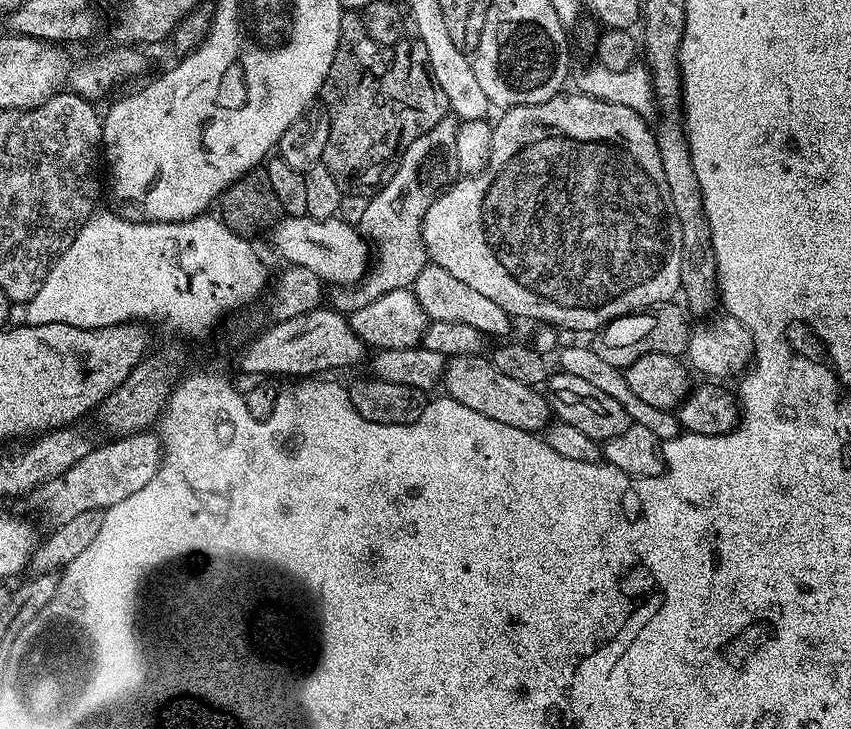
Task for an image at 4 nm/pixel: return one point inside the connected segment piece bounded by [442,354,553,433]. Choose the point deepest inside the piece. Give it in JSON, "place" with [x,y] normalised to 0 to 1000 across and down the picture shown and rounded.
{"place":[556,521]}

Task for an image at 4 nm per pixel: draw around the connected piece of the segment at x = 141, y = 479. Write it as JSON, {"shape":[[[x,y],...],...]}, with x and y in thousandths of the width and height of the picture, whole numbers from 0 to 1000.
{"shape":[[[167,591],[153,598],[133,602],[133,609],[122,609],[119,615],[109,613],[100,620],[99,627],[82,639],[74,653],[54,658],[40,676],[40,684],[47,690],[52,708],[61,713],[62,720],[82,716],[92,705],[121,702],[122,698],[162,678],[181,650],[186,650],[190,635],[190,610],[187,597],[177,591]]]}

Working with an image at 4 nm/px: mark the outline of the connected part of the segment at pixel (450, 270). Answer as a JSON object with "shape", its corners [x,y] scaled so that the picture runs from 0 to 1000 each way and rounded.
{"shape":[[[659,129],[659,130],[657,130],[657,132],[652,132],[652,133],[651,133],[651,134],[646,134],[646,136],[645,136],[645,137],[643,137],[643,139],[642,139],[642,140],[632,140],[632,141],[631,141],[631,143],[624,143],[624,144],[623,144],[623,145],[609,145],[609,147],[608,147],[608,148],[599,148],[599,150],[596,150],[596,152],[593,152],[593,154],[592,154],[592,155],[591,155],[591,158],[589,158],[589,159],[592,159],[592,160],[590,160],[590,162],[589,162],[589,165],[588,165],[588,166],[585,166],[585,167],[584,167],[584,166],[582,166],[582,170],[580,170],[580,174],[579,174],[579,178],[578,178],[578,193],[577,193],[577,195],[576,195],[576,217],[575,217],[575,218],[573,218],[573,221],[572,221],[572,222],[571,222],[571,228],[570,228],[570,229],[569,229],[569,230],[568,230],[568,233],[565,233],[565,236],[562,236],[562,237],[558,237],[558,240],[555,240],[555,239],[550,239],[550,240],[546,240],[546,241],[545,241],[545,243],[544,243],[544,244],[541,244],[541,246],[537,246],[537,248],[536,248],[536,251],[535,251],[535,252],[532,252],[532,254],[531,254],[531,257],[530,257],[530,258],[525,258],[525,259],[524,259],[524,261],[523,261],[523,263],[522,263],[522,265],[521,265],[521,266],[518,266],[518,267],[517,267],[517,270],[516,270],[516,272],[515,272],[515,273],[512,273],[512,276],[511,276],[511,277],[510,277],[510,283],[505,283],[505,288],[501,288],[501,294],[499,294],[499,295],[498,295],[498,309],[497,309],[497,310],[496,310],[496,321],[495,321],[495,322],[494,322],[494,325],[495,325],[495,328],[497,328],[497,329],[498,329],[498,342],[501,342],[501,343],[502,343],[502,346],[503,346],[503,355],[504,355],[504,358],[506,358],[506,361],[509,361],[509,362],[514,362],[514,364],[515,364],[515,365],[517,365],[517,366],[518,366],[518,368],[519,368],[519,370],[524,370],[524,376],[531,376],[531,377],[532,377],[532,379],[533,379],[533,381],[538,381],[538,387],[548,387],[548,392],[552,392],[552,398],[562,398],[562,403],[568,403],[568,406],[570,406],[570,409],[576,409],[576,410],[577,410],[577,413],[579,413],[579,414],[585,414],[585,420],[590,420],[590,425],[595,425],[595,427],[596,427],[596,428],[597,428],[597,431],[598,431],[598,435],[602,435],[602,436],[608,436],[608,435],[606,435],[606,433],[617,433],[617,436],[618,436],[618,438],[620,438],[620,439],[635,439],[635,440],[630,440],[630,442],[638,442],[638,443],[639,443],[639,444],[640,444],[640,446],[644,446],[644,447],[652,447],[652,449],[653,449],[653,450],[655,450],[655,451],[658,451],[658,453],[662,453],[662,450],[673,450],[673,453],[675,453],[675,454],[677,454],[677,455],[696,455],[696,454],[698,454],[698,455],[697,455],[697,457],[699,457],[699,455],[700,455],[700,454],[702,454],[702,453],[705,453],[705,451],[709,451],[709,449],[710,449],[710,446],[711,446],[711,444],[714,444],[714,443],[717,443],[717,440],[719,440],[719,439],[725,439],[725,438],[726,438],[726,436],[727,436],[727,433],[738,433],[738,432],[739,432],[739,431],[740,431],[740,429],[743,429],[743,428],[750,428],[750,427],[753,427],[753,425],[760,425],[760,424],[763,424],[763,422],[770,422],[770,421],[772,421],[772,420],[774,420],[774,418],[777,418],[777,417],[783,417],[783,416],[786,416],[786,414],[790,414],[790,413],[793,413],[793,412],[794,412],[794,410],[796,410],[796,406],[797,406],[797,402],[798,402],[798,401],[799,401],[799,399],[800,399],[800,395],[801,395],[801,391],[800,391],[800,388],[799,388],[799,377],[800,377],[800,376],[801,376],[801,365],[803,365],[803,364],[804,364],[804,344],[803,344],[803,343],[801,343],[801,310],[800,310],[800,309],[799,309],[799,306],[798,306],[798,305],[797,305],[797,294],[792,294],[792,277],[791,277],[791,274],[790,274],[790,273],[788,273],[788,272],[787,272],[787,255],[783,255],[783,239],[781,239],[781,237],[780,237],[780,235],[779,235],[779,233],[778,233],[778,217],[777,217],[777,215],[776,215],[776,213],[774,213],[774,211],[773,211],[773,200],[772,200],[772,199],[771,199],[771,184],[770,184],[770,180],[767,180],[767,177],[766,177],[766,176],[765,176],[765,174],[763,174],[763,176],[760,176],[760,173],[759,173],[759,171],[757,171],[757,169],[759,169],[759,165],[758,165],[758,160],[754,160],[754,159],[751,159],[751,158],[750,158],[750,155],[747,155],[747,154],[746,154],[746,152],[745,152],[745,151],[740,151],[740,148],[739,148],[739,147],[738,147],[738,145],[726,145],[726,144],[725,144],[725,143],[718,143],[718,141],[717,141],[717,140],[712,140],[712,139],[711,139],[711,137],[698,137],[698,136],[696,136],[696,133],[694,133],[694,132],[689,132],[689,130],[685,130],[685,129],[676,129],[676,130],[677,130],[677,132],[666,132],[666,129]]]}

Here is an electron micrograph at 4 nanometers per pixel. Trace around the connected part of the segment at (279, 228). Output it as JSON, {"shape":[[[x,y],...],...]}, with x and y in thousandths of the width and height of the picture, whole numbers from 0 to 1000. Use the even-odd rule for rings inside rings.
{"shape":[[[335,295],[318,314],[320,335],[324,346],[335,357],[334,362],[345,366],[360,366],[367,370],[377,387],[390,388],[390,392],[417,392],[431,380],[435,372],[435,336],[417,311],[414,313],[401,299],[374,302],[364,295],[340,296]]]}

